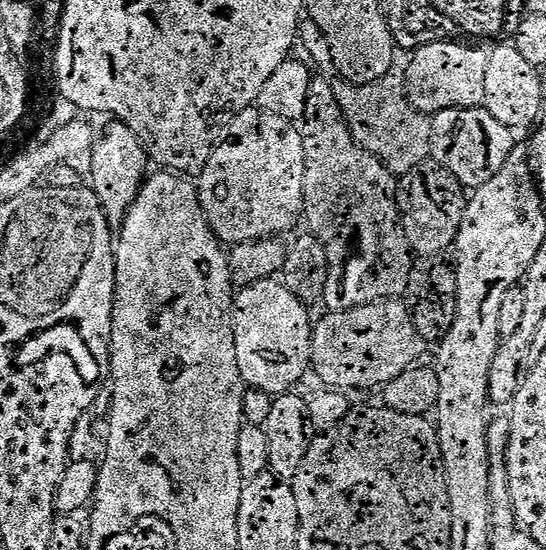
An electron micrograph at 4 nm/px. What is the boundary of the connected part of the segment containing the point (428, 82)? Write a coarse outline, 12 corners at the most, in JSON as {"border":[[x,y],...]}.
{"border":[[415,49],[410,103],[425,114],[484,108],[487,51]]}

